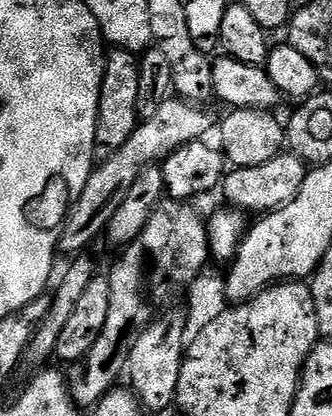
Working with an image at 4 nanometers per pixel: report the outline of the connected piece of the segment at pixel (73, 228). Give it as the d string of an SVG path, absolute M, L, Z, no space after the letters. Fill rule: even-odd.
M168 98L161 102L161 106L157 106L157 110L153 110L151 116L145 116L140 119L138 126L133 130L133 134L129 134L129 142L125 142L125 146L121 146L121 150L110 153L106 157L107 160L96 163L91 170L89 182L85 182L85 190L81 190L81 194L71 205L67 212L67 221L63 223L59 230L59 252L67 255L67 258L74 257L76 254L87 250L87 247L94 242L98 236L102 237L107 231L107 223L113 218L113 214L117 214L117 210L125 202L125 194L133 186L133 182L137 182L137 178L147 168L152 167L156 162L162 162L167 159L169 154L173 154L181 146L185 146L194 140L203 140L206 132L213 128L213 120L211 124L211 116L207 113L206 107L190 103L186 100L178 98Z

